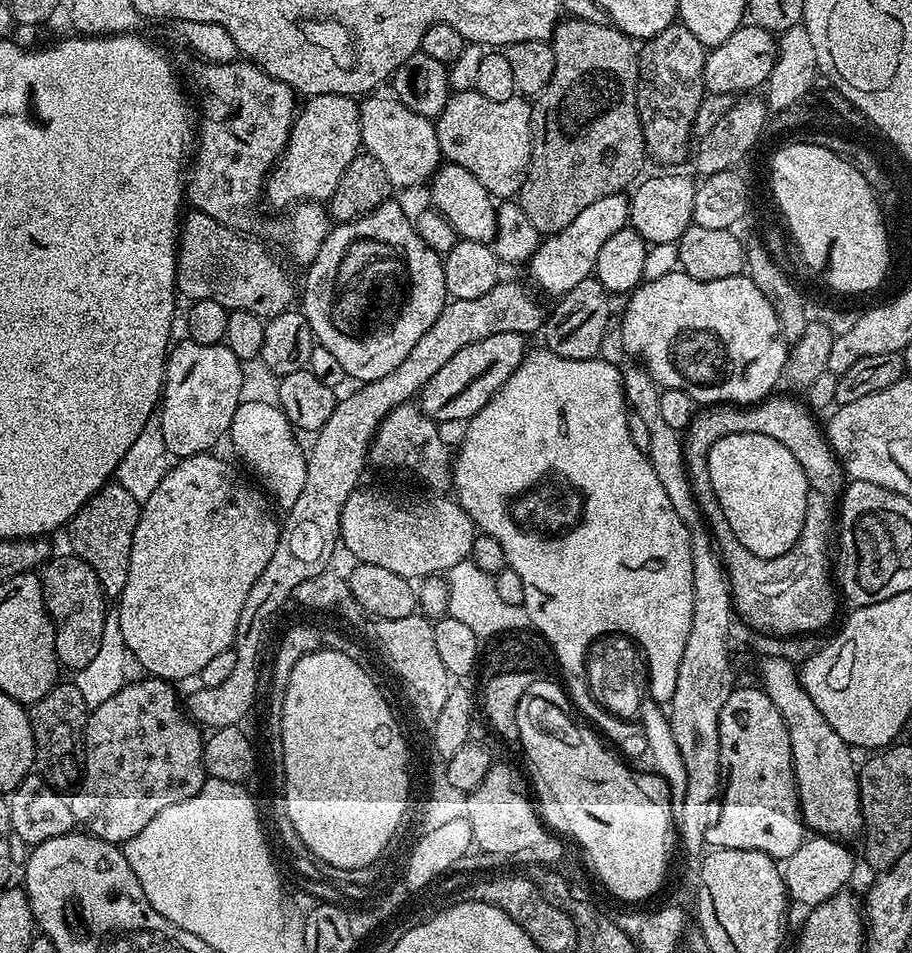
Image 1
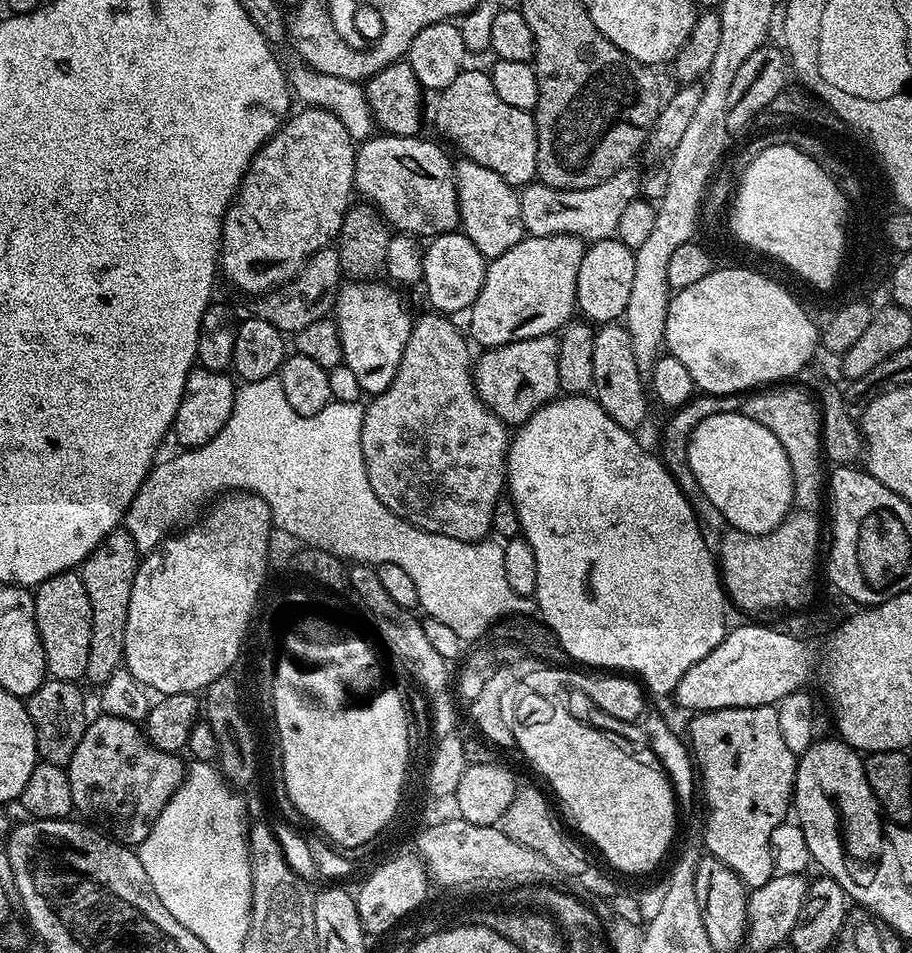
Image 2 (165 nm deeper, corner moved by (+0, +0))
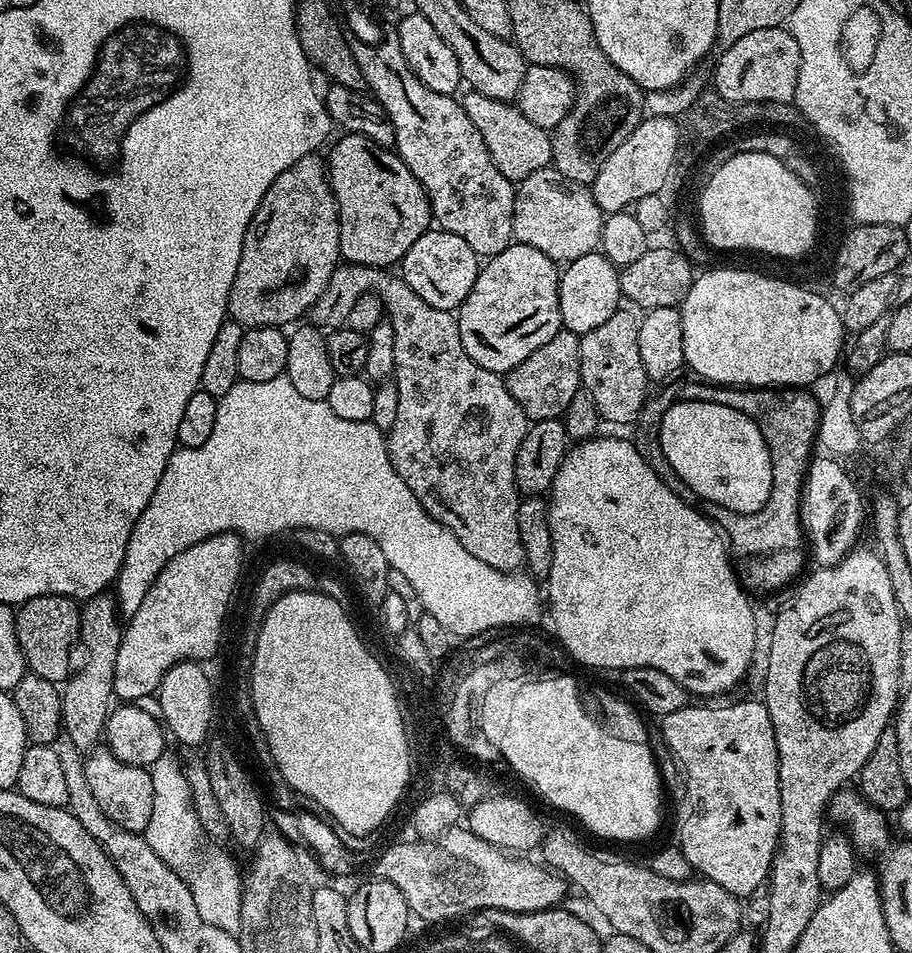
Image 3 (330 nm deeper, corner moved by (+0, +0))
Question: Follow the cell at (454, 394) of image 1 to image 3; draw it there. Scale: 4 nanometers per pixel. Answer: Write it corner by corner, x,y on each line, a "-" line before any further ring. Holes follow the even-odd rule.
561,330
546,342
546,346
538,346
530,358
526,358
511,372
507,373
506,383
514,402
522,406
529,421
554,420
563,417
566,406
570,406
570,398
581,391
580,382
580,337
574,332

